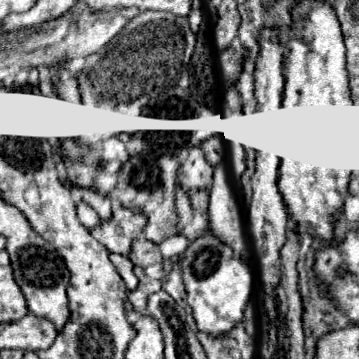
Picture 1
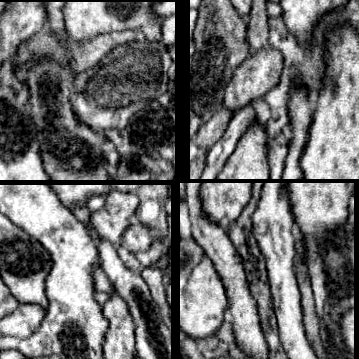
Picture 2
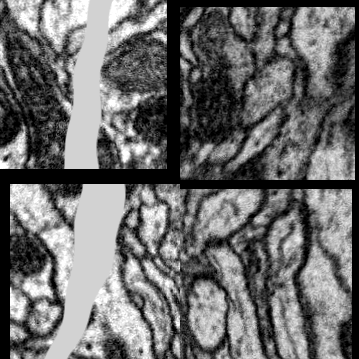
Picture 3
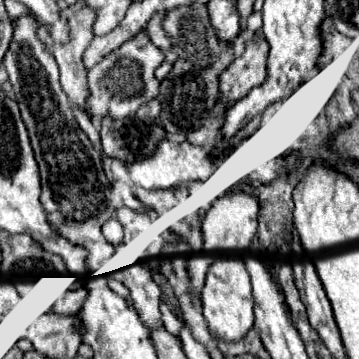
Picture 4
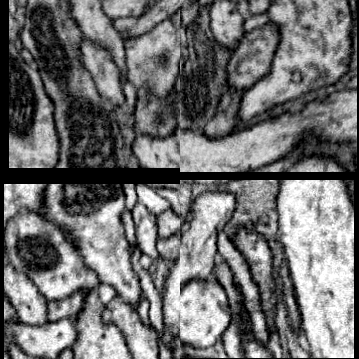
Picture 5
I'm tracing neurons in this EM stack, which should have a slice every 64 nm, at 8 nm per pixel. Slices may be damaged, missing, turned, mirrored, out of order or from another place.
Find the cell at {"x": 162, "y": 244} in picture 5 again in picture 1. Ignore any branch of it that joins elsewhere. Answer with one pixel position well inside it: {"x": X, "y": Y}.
{"x": 144, "y": 254}

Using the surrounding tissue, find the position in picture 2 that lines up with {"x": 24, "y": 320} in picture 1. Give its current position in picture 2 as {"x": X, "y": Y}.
{"x": 6, "y": 312}

